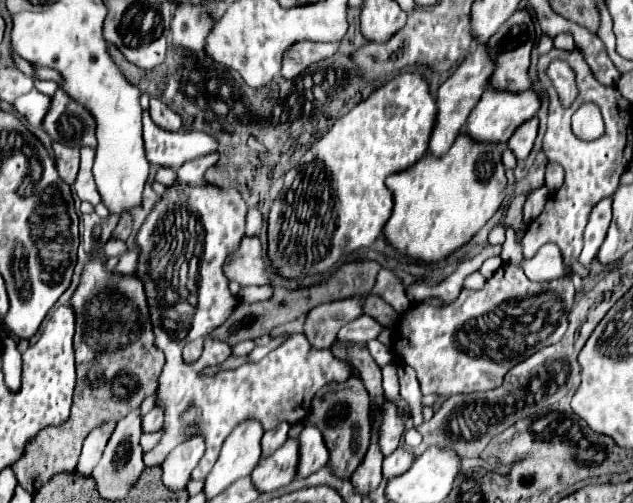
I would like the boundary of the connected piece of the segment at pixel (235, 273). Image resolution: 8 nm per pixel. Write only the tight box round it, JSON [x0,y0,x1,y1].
[224,236,270,286]

